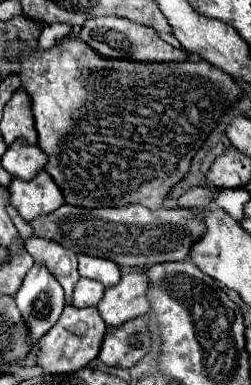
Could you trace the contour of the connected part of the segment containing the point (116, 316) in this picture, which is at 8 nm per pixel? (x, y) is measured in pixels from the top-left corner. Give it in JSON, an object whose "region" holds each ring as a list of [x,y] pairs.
{"region":[[[131,268],[121,274],[121,282],[105,290],[97,310],[109,328],[117,328],[123,322],[145,316],[149,304],[145,300],[147,278],[141,274],[141,268]]]}

